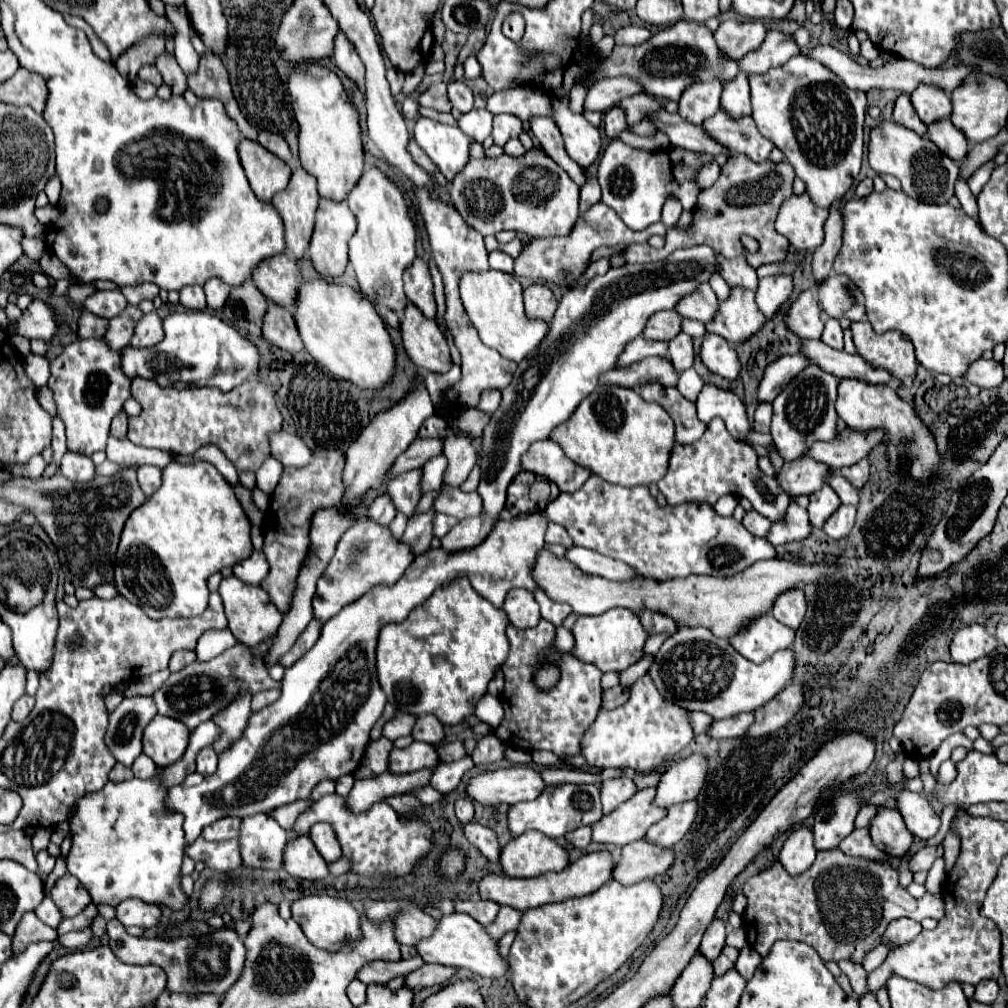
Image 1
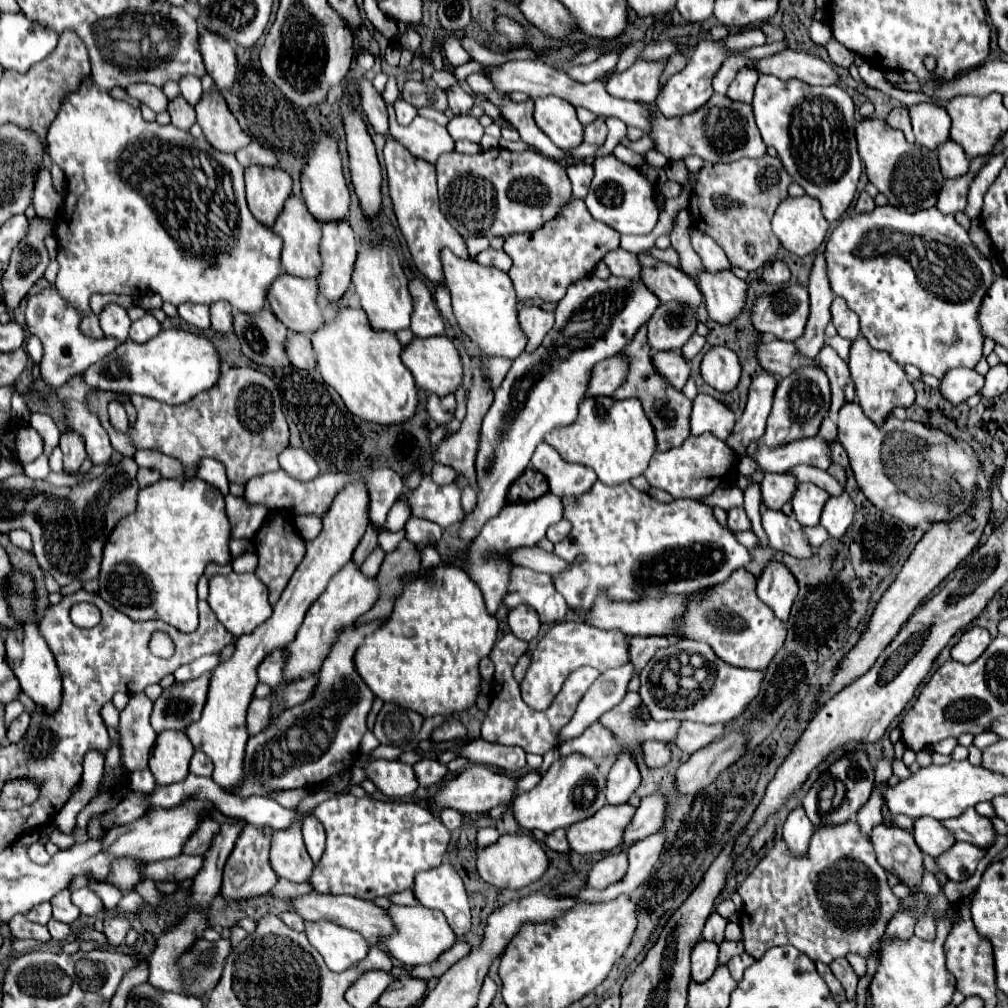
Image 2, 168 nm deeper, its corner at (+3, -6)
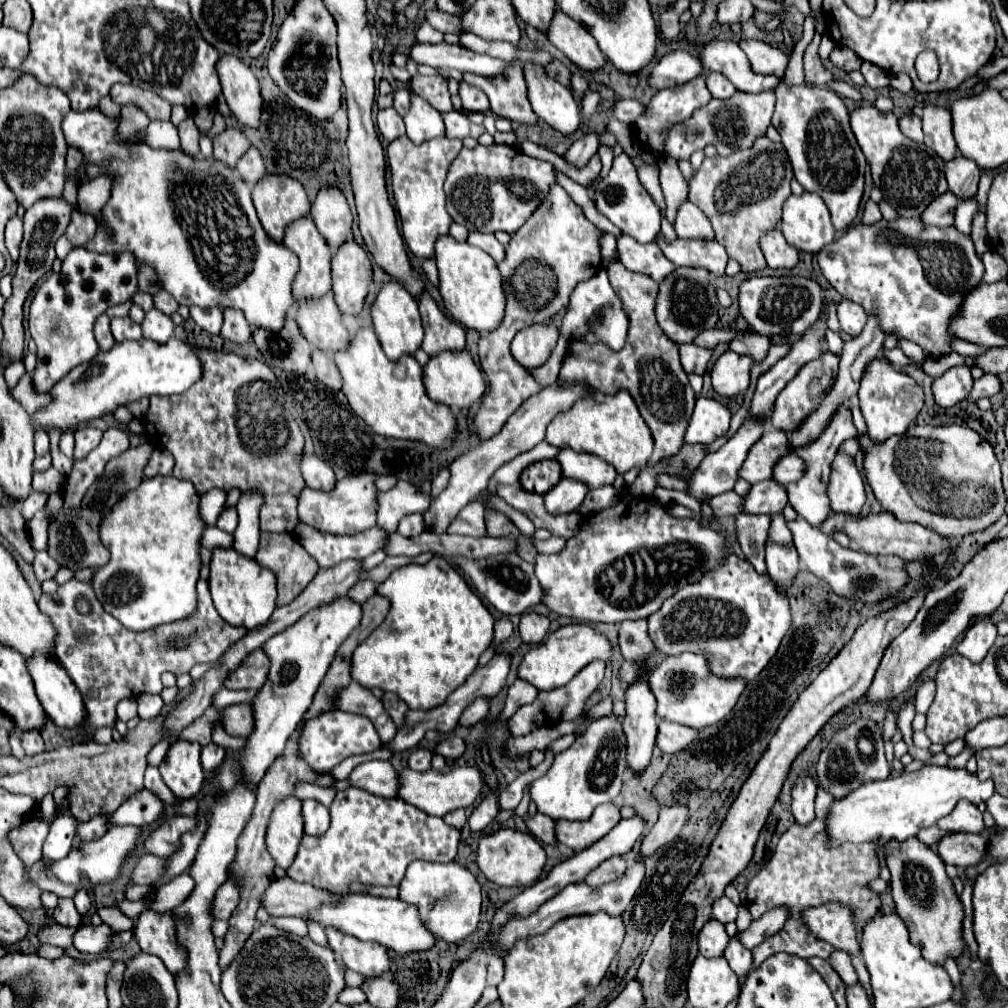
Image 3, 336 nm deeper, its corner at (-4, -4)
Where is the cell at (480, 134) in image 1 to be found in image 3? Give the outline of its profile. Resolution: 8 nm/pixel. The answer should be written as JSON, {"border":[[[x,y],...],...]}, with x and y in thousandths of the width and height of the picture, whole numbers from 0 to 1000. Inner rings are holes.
{"border":[[[445,110],[443,114],[439,114],[439,122],[441,122],[441,134],[443,136],[461,138],[467,132],[467,120],[457,110]]]}

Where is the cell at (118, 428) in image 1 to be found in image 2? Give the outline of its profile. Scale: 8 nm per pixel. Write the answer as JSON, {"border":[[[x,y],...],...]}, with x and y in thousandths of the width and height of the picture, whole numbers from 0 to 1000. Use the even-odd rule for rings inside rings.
{"border":[[[109,398],[107,402],[107,412],[109,412],[109,420],[111,424],[115,424],[115,428],[127,428],[127,414],[123,404],[117,398]]]}

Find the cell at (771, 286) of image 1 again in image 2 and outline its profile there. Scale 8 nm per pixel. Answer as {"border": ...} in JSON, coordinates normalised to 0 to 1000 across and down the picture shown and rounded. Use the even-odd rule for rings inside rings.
{"border":[[[770,257],[770,259],[766,259],[766,261],[762,261],[758,265],[756,277],[760,281],[764,281],[764,283],[776,283],[776,281],[780,281],[784,277],[784,269],[782,269],[782,265],[780,265],[778,259]]]}

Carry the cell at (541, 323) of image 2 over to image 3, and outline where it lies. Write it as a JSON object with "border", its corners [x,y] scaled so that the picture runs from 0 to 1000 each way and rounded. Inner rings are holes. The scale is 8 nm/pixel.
{"border":[[[527,322],[515,328],[507,340],[507,350],[521,366],[537,364],[551,346],[555,328],[547,322]]]}

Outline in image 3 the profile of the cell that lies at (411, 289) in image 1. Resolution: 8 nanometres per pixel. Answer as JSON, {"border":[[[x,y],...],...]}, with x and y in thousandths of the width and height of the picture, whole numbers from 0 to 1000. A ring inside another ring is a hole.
{"border":[[[424,289],[414,297],[414,301],[422,326],[420,348],[426,354],[432,354],[438,348],[461,348],[459,324],[441,314],[441,311],[434,305],[434,301],[428,297]]]}

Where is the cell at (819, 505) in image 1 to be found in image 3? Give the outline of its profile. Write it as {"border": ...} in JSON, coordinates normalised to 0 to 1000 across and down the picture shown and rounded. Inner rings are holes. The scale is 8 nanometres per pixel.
{"border":[[[834,404],[830,408],[830,412],[824,416],[820,428],[805,441],[797,443],[797,445],[791,445],[789,451],[795,453],[799,457],[799,469],[793,477],[787,477],[781,481],[781,489],[783,489],[783,501],[797,513],[801,515],[805,521],[809,523],[814,523],[814,519],[820,515],[820,511],[824,509],[824,503],[820,499],[820,475],[822,475],[822,469],[824,469],[824,459],[828,455],[828,449],[832,445],[832,441],[838,438],[838,436],[844,436],[848,434],[850,428],[846,424],[846,418],[844,418],[844,410]]]}

